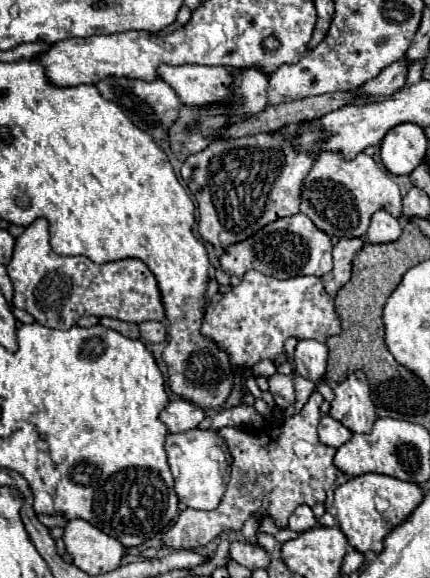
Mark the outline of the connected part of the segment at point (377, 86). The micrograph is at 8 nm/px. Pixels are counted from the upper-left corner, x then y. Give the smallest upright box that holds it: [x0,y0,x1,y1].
[364,57,410,97]

